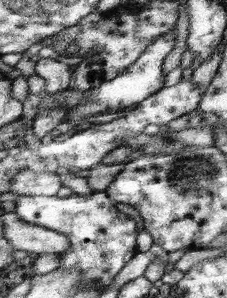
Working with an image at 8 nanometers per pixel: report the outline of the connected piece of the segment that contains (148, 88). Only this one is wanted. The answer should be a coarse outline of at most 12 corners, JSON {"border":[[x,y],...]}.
{"border":[[162,34],[126,71],[85,93],[67,111],[77,125],[130,109],[164,87],[164,58],[176,45]]}

